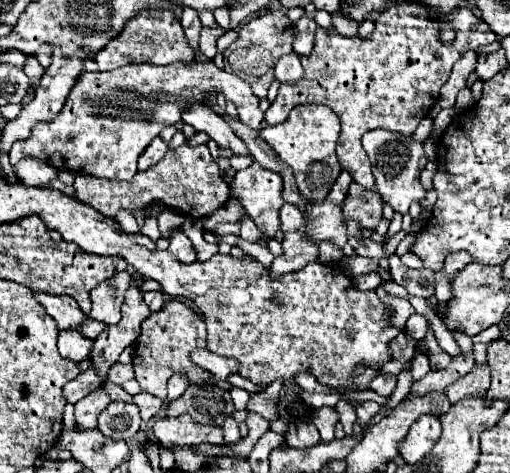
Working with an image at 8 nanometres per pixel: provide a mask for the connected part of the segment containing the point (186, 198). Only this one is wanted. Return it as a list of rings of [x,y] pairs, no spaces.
[[[181,145],[175,151],[167,151],[163,161],[155,165],[155,169],[139,171],[131,181],[115,181],[115,179],[99,179],[99,177],[75,177],[75,199],[91,205],[105,217],[115,217],[119,209],[135,211],[143,209],[151,203],[163,203],[171,209],[179,209],[189,219],[201,219],[215,213],[229,199],[229,185],[221,177],[219,165],[209,153],[207,145],[187,147]]]

